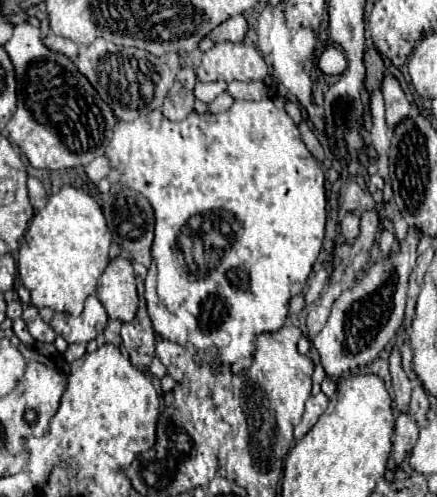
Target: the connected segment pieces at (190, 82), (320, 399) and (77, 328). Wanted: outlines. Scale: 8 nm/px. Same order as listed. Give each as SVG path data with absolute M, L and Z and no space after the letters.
M183 67L183 69L179 71L179 75L177 75L177 81L179 81L183 87L193 89L195 83L197 83L197 75L195 75L193 67Z
M319 393L319 395L313 395L313 397L307 399L303 419L301 419L301 423L295 427L295 431L293 431L295 439L301 439L301 437L317 423L319 415L323 415L323 411L327 409L327 403L329 403L329 399L325 397L325 393Z
M91 295L85 301L85 309L79 317L67 317L61 323L59 313L57 313L51 321L51 327L55 333L63 335L63 339L67 343L87 343L87 341L95 339L99 333L103 333L107 323L109 323L109 319L107 319L107 313L105 313L101 301L95 295Z

